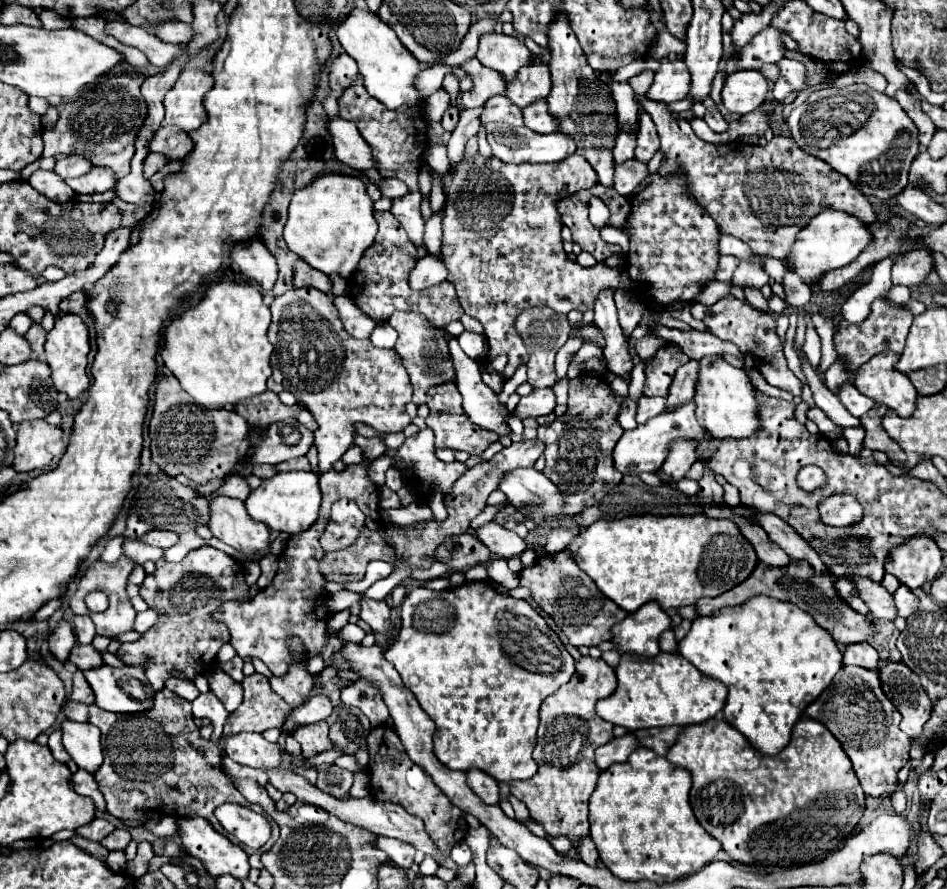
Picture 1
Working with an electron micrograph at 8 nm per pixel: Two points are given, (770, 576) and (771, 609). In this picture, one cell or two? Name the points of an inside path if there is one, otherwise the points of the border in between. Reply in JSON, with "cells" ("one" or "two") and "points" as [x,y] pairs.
{"cells":"two","points":[[717,612],[726,609],[726,607],[741,605],[756,595],[765,595],[797,605],[803,612],[810,614],[813,620],[823,628]]}

